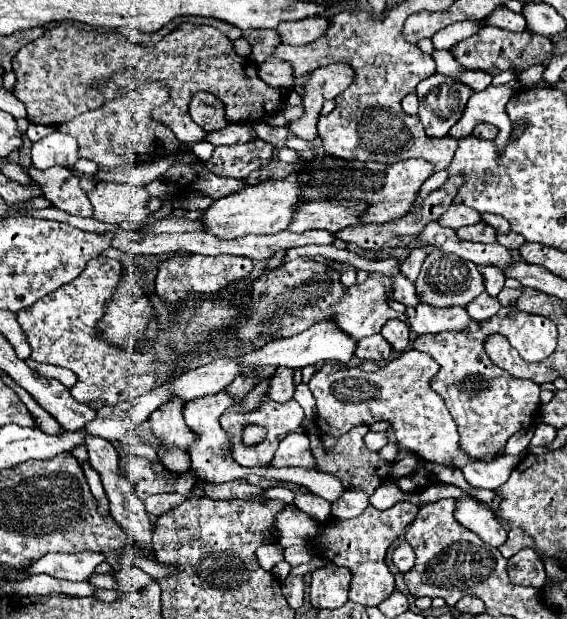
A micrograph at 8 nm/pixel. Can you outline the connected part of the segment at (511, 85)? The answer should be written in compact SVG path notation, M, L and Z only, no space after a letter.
M509 81L505 85L489 85L487 89L473 93L461 119L451 127L449 137L455 137L455 139L465 137L473 131L473 127L477 123L487 121L487 123L493 123L501 131L501 137L497 139L496 143L505 145L505 141L509 139L509 135L513 131L513 125L505 113L505 105L507 105L509 97L513 93L517 93L517 89L521 89L521 83Z

